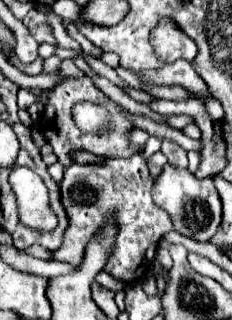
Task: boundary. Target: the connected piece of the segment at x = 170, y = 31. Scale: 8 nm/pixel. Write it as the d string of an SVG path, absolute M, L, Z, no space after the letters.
M161 20L151 34L151 44L163 62L175 62L179 58L193 60L197 56L197 44L171 20Z

